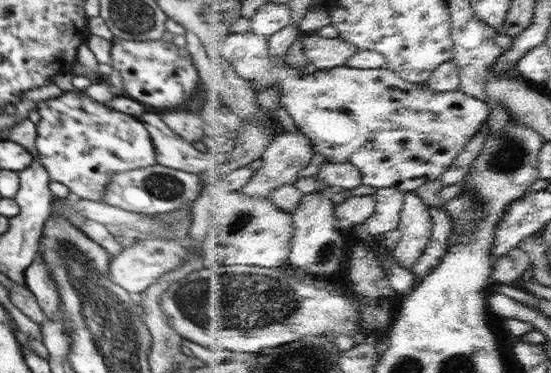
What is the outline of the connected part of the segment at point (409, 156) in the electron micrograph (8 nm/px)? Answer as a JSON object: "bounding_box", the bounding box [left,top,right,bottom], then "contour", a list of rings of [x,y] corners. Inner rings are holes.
{"bounding_box":[218,30,494,194],"contour":[[[252,30],[232,32],[218,46],[218,52],[233,64],[243,81],[249,79],[260,88],[277,86],[281,92],[280,100],[285,103],[301,130],[309,135],[316,152],[334,163],[356,164],[365,176],[365,184],[375,189],[399,188],[407,194],[440,179],[467,148],[473,135],[491,120],[494,112],[489,101],[471,96],[461,88],[451,92],[435,92],[428,83],[405,80],[388,66],[371,69],[346,65],[307,74],[303,68],[289,67],[286,56],[277,60],[272,54],[270,38]]]}

